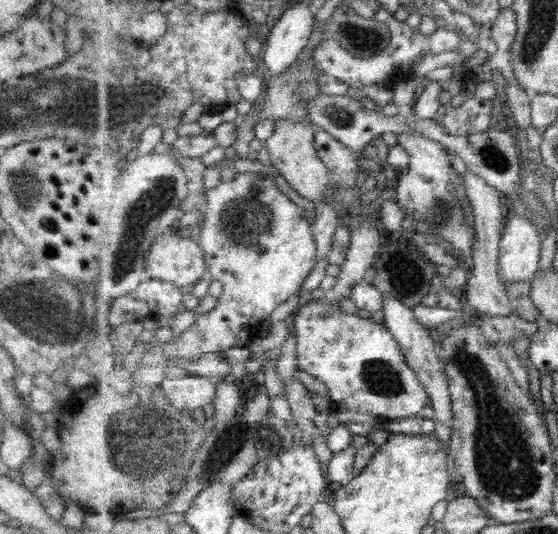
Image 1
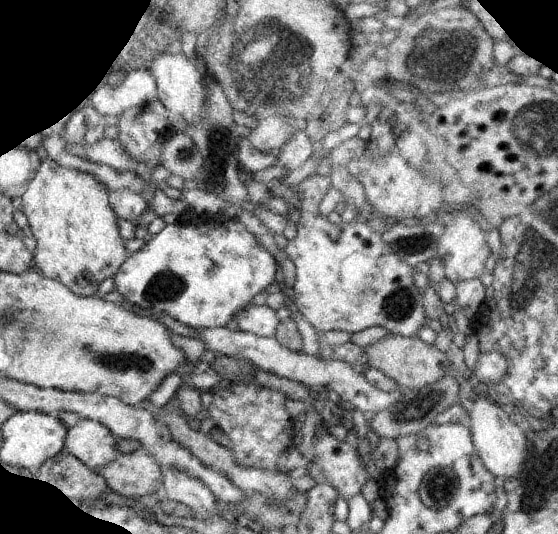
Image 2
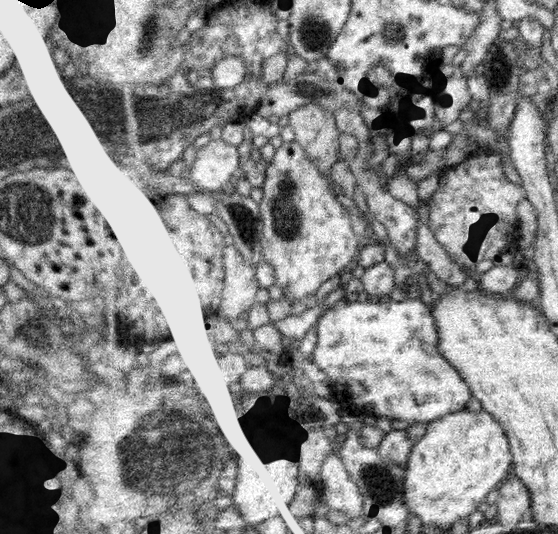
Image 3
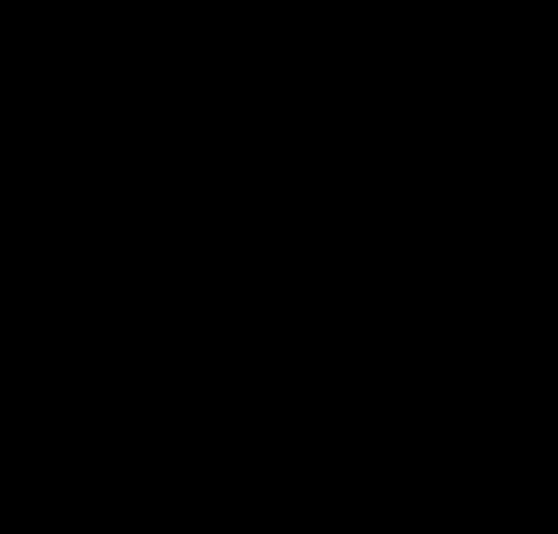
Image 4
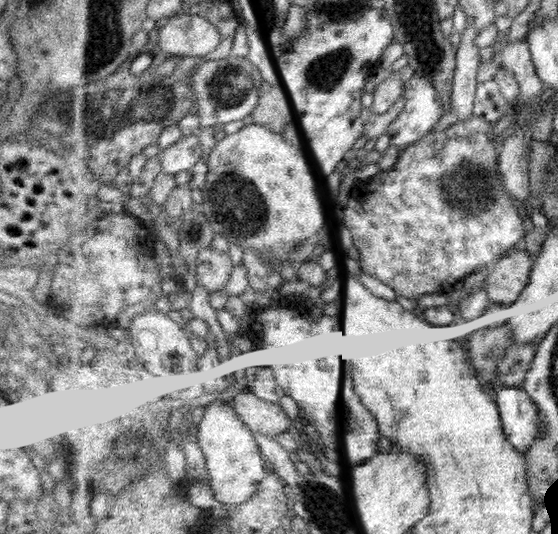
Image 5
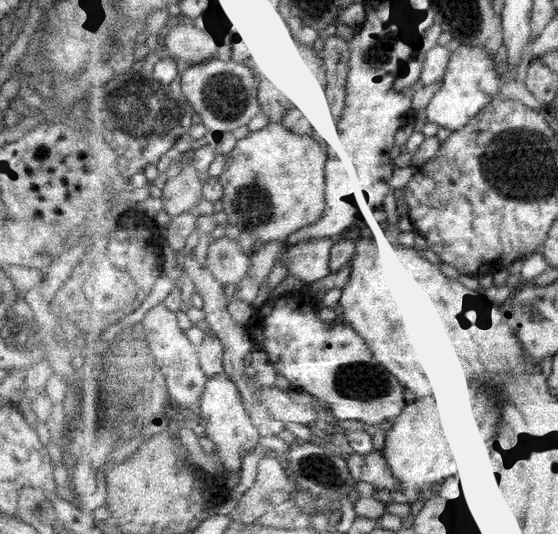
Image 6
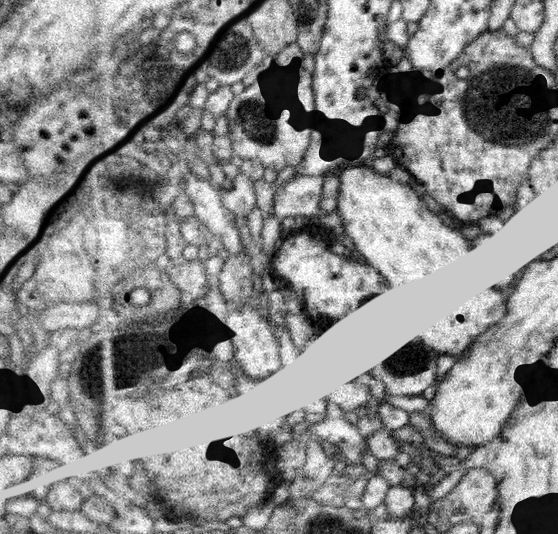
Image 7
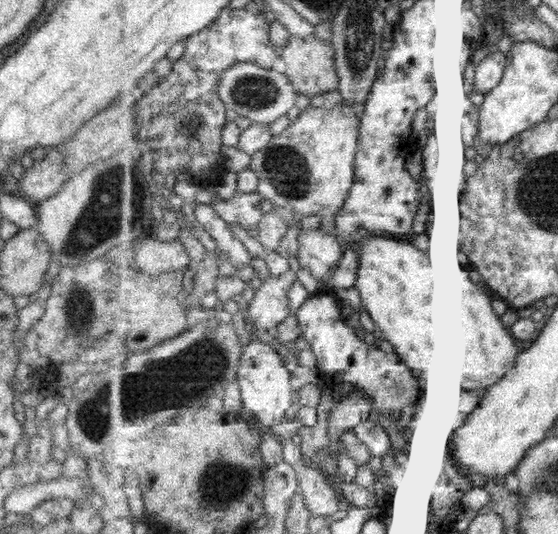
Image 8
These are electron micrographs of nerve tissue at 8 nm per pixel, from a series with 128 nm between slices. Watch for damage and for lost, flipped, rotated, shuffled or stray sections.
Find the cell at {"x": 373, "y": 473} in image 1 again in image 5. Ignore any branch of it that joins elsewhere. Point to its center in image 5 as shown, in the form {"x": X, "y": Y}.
{"x": 384, "y": 501}

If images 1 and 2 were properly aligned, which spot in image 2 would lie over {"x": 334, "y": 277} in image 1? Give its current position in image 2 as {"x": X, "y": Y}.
{"x": 276, "y": 309}

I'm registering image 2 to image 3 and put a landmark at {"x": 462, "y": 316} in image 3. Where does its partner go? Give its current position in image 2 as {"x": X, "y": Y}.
{"x": 182, "y": 351}

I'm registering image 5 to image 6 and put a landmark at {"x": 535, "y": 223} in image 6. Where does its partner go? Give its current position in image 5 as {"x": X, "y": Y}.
{"x": 483, "y": 250}

